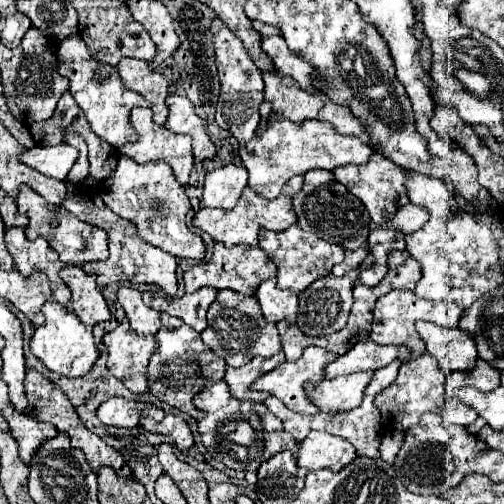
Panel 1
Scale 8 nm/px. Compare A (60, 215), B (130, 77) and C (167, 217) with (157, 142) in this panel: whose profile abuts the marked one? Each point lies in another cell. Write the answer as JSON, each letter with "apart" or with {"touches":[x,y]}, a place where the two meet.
{"A":"apart","B":{"touches":[152,118]},"C":{"touches":[153,161]}}

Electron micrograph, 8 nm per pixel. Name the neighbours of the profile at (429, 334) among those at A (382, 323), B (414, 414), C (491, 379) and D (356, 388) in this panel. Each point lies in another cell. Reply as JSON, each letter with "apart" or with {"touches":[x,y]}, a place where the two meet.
{"A":{"touches":[429,321]},"B":{"touches":[436,363]},"C":{"touches":[473,367]},"D":"apart"}

